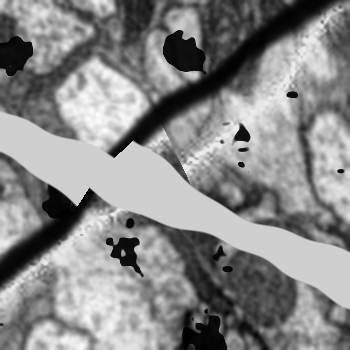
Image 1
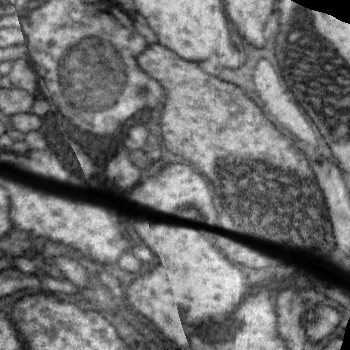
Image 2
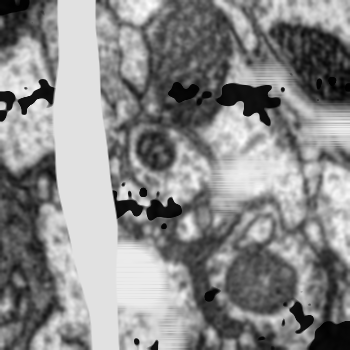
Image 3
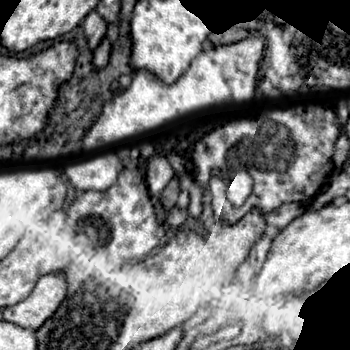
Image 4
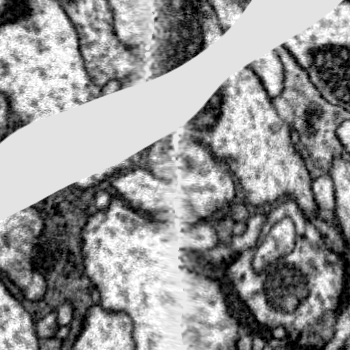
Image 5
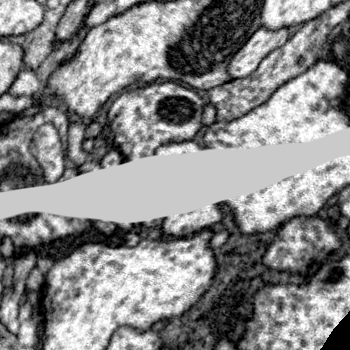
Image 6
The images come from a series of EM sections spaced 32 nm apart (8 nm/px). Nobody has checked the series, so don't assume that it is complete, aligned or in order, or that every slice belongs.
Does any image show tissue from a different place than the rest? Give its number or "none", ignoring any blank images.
none

